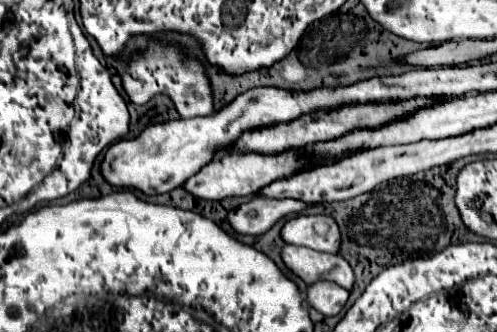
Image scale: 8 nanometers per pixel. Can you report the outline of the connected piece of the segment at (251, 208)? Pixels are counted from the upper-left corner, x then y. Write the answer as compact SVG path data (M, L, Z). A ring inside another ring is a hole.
M255 195L251 201L229 213L229 223L241 235L261 235L285 215L299 213L307 207L311 205L297 199L269 199Z

